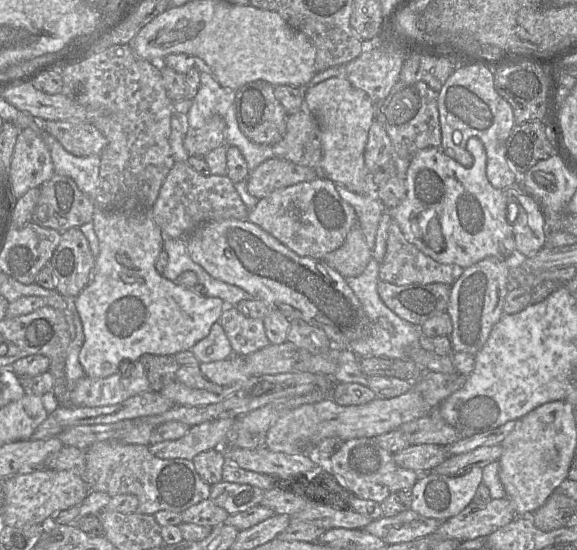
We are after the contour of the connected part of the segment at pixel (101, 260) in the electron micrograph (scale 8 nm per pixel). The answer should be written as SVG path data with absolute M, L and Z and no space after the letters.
M95 207L92 223L99 241L99 255L95 258L92 278L82 292L74 299L80 317L84 342L79 352L79 363L85 376L104 379L129 364L136 362L145 354L174 356L189 351L206 338L211 327L224 311L220 298L199 295L190 288L171 282L156 270L156 261L163 250L163 236L150 212L108 211Z

